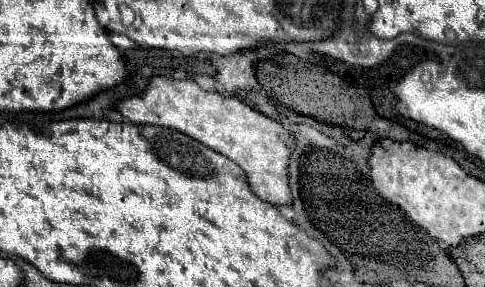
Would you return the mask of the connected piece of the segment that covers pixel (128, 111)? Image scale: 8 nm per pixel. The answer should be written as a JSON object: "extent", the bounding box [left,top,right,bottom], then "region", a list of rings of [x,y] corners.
{"extent":[115,76,293,204],"region":[[[151,76],[149,86],[141,94],[131,94],[115,102],[115,110],[133,124],[157,124],[175,128],[197,142],[213,148],[225,158],[241,166],[249,188],[257,198],[271,204],[291,204],[287,186],[287,158],[293,136],[275,120],[239,102],[235,96],[203,90],[195,80],[173,80],[167,76]]]}

